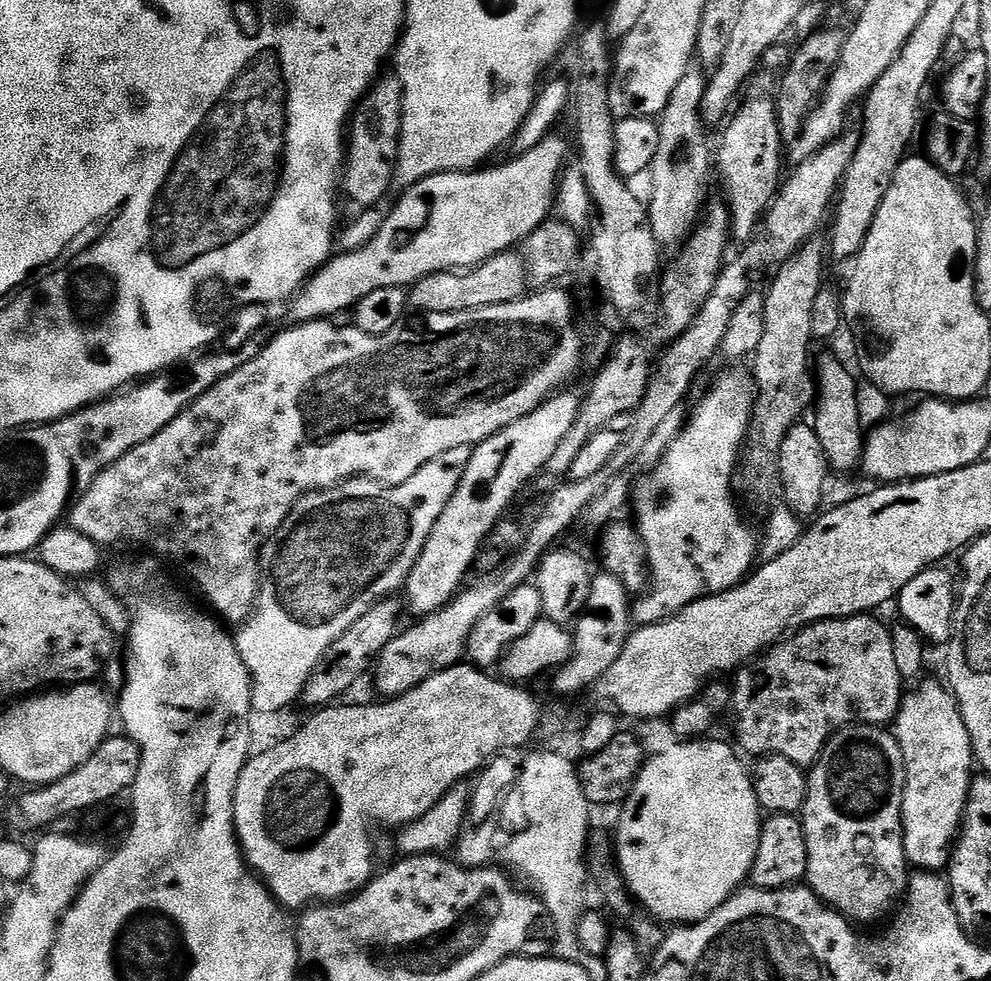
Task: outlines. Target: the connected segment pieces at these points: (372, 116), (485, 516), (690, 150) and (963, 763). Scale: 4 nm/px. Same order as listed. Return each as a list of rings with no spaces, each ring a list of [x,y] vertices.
[[[386,74],[373,83],[350,117],[350,135],[346,140],[346,167],[342,173],[342,192],[357,204],[357,209],[383,205],[388,191],[394,188],[396,164],[400,160],[403,105],[404,91],[400,77]]]
[[[564,390],[552,397],[551,400],[539,404],[530,414],[518,418],[510,426],[506,426],[498,434],[486,438],[481,444],[472,448],[472,457],[450,498],[446,502],[446,510],[434,522],[434,530],[430,530],[430,538],[426,538],[426,546],[422,554],[416,560],[416,564],[410,570],[408,579],[404,582],[402,589],[403,595],[408,595],[406,608],[413,612],[413,617],[423,618],[443,608],[445,604],[452,601],[453,596],[461,591],[465,583],[464,575],[471,570],[472,564],[477,563],[478,557],[485,547],[486,541],[492,535],[492,529],[505,519],[508,507],[512,504],[512,499],[527,486],[528,483],[535,481],[543,473],[546,462],[550,462],[554,450],[558,450],[558,445],[562,438],[566,438],[570,426],[574,426],[574,418],[580,409],[581,397],[574,393]]]
[[[689,70],[682,80],[674,86],[674,94],[670,94],[670,102],[661,110],[658,117],[658,127],[660,137],[658,138],[658,150],[654,154],[654,162],[650,169],[652,176],[652,201],[647,201],[648,225],[652,228],[652,233],[657,244],[667,246],[667,244],[683,245],[684,241],[692,234],[702,216],[702,209],[705,207],[706,199],[704,194],[708,190],[708,168],[710,172],[710,148],[704,141],[704,131],[706,131],[700,115],[700,103],[707,88],[707,79],[695,70]]]
[[[926,680],[919,685],[921,688],[917,692],[909,696],[907,693],[901,699],[900,711],[894,721],[894,735],[904,759],[904,793],[900,811],[900,821],[904,827],[904,859],[913,869],[939,873],[948,867],[950,845],[964,818],[964,801],[968,798],[968,786],[974,779],[974,753],[972,739],[955,696],[943,683],[940,685]]]

